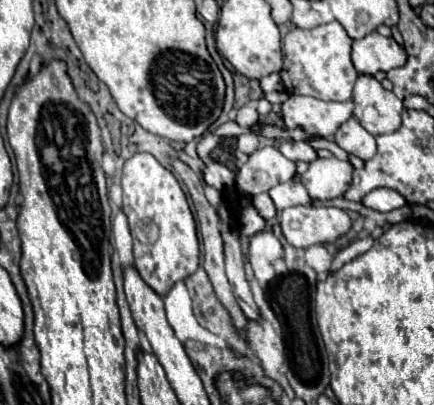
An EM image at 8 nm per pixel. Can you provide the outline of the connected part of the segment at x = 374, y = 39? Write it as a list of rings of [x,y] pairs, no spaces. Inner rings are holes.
[[[376,31],[352,45],[352,63],[360,75],[376,75],[378,71],[402,67],[406,59],[406,49],[398,45],[394,37],[382,37]]]

